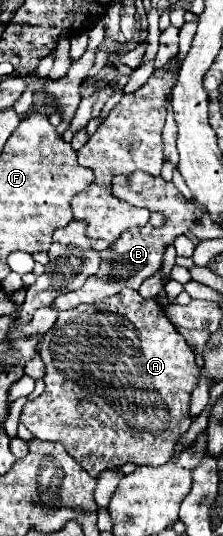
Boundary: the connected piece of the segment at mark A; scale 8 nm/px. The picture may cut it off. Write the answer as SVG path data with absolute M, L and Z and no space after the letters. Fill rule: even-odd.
M121 290L117 296L103 298L101 302L81 304L79 308L71 308L71 310L59 314L55 326L43 334L39 354L41 354L41 360L45 362L45 368L47 368L45 378L43 378L45 380L45 392L39 398L27 402L23 406L23 412L21 412L21 422L25 424L25 428L35 438L49 440L49 442L61 442L65 446L65 450L69 452L69 456L75 458L87 470L87 474L93 478L97 478L103 470L121 468L127 462L133 462L137 466L163 466L171 458L173 446L187 432L187 428L191 424L189 402L191 402L191 392L199 382L199 366L195 364L195 352L187 346L183 336L169 322L163 306L159 306L155 300L143 300L137 290Z

